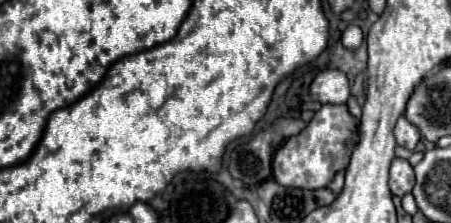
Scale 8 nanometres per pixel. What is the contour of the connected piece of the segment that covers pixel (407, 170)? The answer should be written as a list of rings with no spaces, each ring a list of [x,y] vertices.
[[[395,158],[391,164],[391,178],[389,178],[389,188],[395,196],[403,196],[411,192],[415,186],[415,174],[413,168],[407,160]]]

